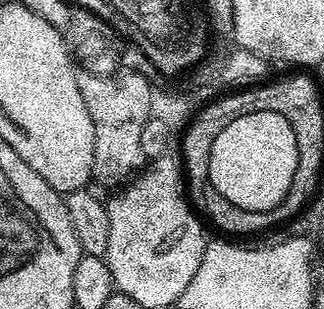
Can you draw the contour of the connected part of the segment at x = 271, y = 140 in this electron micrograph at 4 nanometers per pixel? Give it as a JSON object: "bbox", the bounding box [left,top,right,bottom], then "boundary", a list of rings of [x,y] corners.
{"bbox":[207,112,302,212],"boundary":[[[247,112],[234,122],[230,122],[214,138],[213,149],[210,150],[207,183],[227,198],[234,202],[234,206],[242,206],[247,212],[265,212],[274,210],[286,198],[292,184],[297,183],[296,171],[302,168],[302,162],[298,158],[298,142],[294,142],[294,130],[290,130],[290,122],[282,118],[282,114],[273,112]]]}

